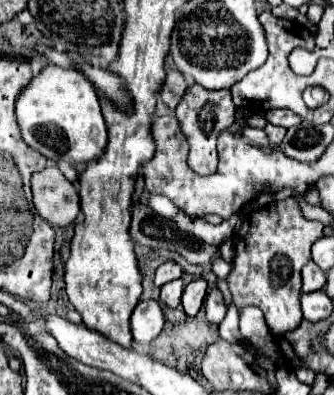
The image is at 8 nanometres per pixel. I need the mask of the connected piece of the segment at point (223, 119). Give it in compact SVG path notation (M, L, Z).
M198 84L190 86L186 94L182 96L178 108L176 108L176 118L180 120L182 132L188 138L190 144L190 158L188 164L194 172L202 176L214 174L214 168L218 164L218 154L216 154L216 138L222 130L232 126L236 122L236 106L232 102L230 90L208 90Z

